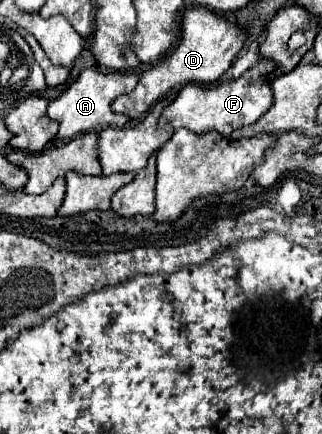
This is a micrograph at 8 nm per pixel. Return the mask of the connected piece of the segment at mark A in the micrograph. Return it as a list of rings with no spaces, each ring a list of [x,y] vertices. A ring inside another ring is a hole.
[[[84,69],[78,79],[58,97],[50,103],[48,107],[48,115],[50,119],[60,121],[60,131],[58,131],[58,139],[72,139],[76,133],[88,133],[92,129],[98,127],[108,127],[108,125],[118,125],[124,127],[130,117],[122,115],[122,113],[114,113],[110,109],[110,103],[122,95],[122,93],[130,93],[134,91],[136,83],[138,83],[138,73],[136,71],[114,71],[114,73],[98,73],[94,69]]]

